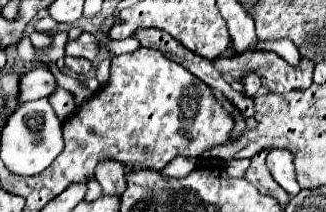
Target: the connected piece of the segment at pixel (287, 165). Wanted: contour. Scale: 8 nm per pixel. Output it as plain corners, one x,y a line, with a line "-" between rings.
269,150
269,154
267,154
267,168
269,168
273,180
289,196
297,196
301,192
301,188
299,188
299,184
295,180
293,156
287,150

